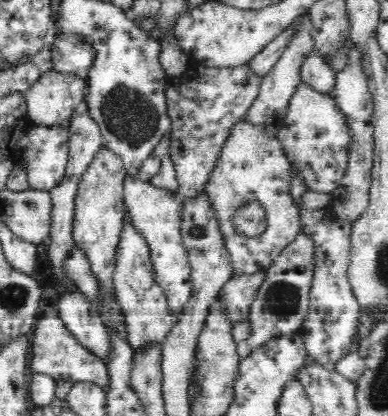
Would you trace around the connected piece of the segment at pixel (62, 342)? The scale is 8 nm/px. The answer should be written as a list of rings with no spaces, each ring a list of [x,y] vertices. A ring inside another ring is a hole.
[[[57,306],[47,308],[43,315],[36,320],[33,332],[33,359],[31,369],[33,373],[48,374],[57,381],[70,383],[95,384],[103,391],[109,391],[109,371],[105,362],[83,348],[68,328],[63,324],[56,311]]]

